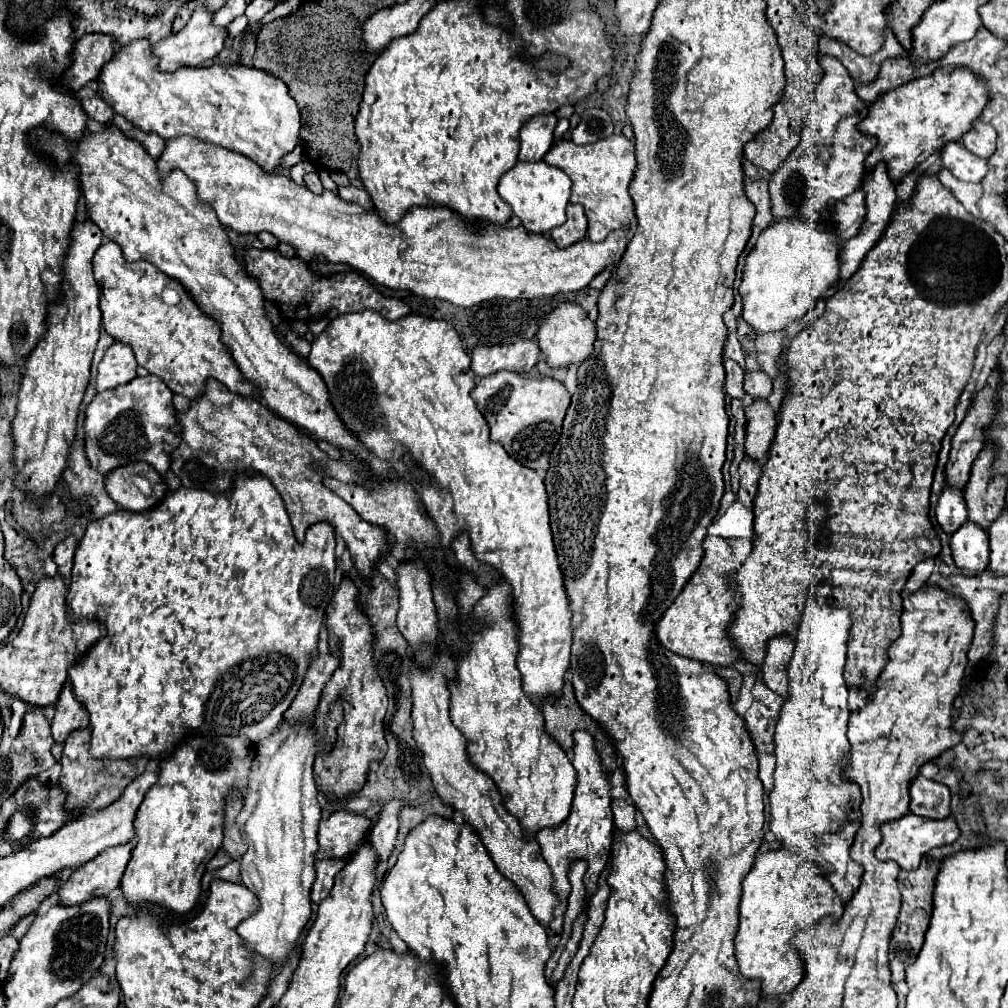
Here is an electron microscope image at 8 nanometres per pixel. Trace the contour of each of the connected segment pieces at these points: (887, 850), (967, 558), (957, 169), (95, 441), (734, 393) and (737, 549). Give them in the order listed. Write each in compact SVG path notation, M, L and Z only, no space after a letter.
M909 812L901 820L885 822L881 826L881 834L883 834L883 840L877 846L875 856L879 860L893 860L903 870L915 870L919 866L919 858L925 856L931 848L955 842L957 836L959 836L959 828L957 828L957 824L951 816L947 820L927 820L923 816L915 816L915 814Z
M965 522L951 536L951 552L953 560L965 574L979 574L989 566L989 536L979 528L979 524Z
M961 142L945 144L939 156L943 166L963 182L981 182L987 174L987 160L971 156L971 152L967 152Z
M153 374L145 378L137 376L125 386L99 392L85 410L87 458L101 474L139 460L147 460L159 474L165 474L169 470L167 452L177 444L179 428L175 422L173 392Z
M725 360L725 370L727 370L727 380L725 380L725 388L727 388L727 394L731 398L745 398L745 392L743 392L743 368L733 362L733 360Z
M705 536L703 540L703 560L699 568L693 572L689 582L683 586L681 594L675 598L675 602L665 610L665 614L655 624L655 638L671 652L699 660L705 664L715 664L715 674L721 676L731 694L731 702L737 700L739 688L743 684L743 676L733 668L721 668L731 666L735 660L739 660L739 652L731 648L727 638L727 628L731 624L733 614L739 608L739 588L735 570L745 562L745 558L751 554L753 544L747 538L719 538L719 536Z

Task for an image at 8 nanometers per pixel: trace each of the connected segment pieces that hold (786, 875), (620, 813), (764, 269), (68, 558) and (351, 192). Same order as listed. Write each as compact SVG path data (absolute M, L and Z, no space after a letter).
M771 850L767 854L757 854L755 864L751 872L743 880L743 894L741 894L741 906L739 906L739 932L735 936L735 958L739 964L739 970L745 978L759 980L761 982L761 994L767 1000L775 1000L781 996L791 994L791 990L797 988L803 976L803 962L795 948L791 946L791 940L813 926L819 924L823 918L841 918L843 904L837 892L831 888L831 884L821 876L821 870L803 856L795 856L787 850Z
M613 800L613 816L615 816L615 824L617 824L617 832L621 834L629 834L637 828L635 822L635 806L629 804L627 800Z
M800 217L775 220L765 228L755 248L745 258L743 282L739 286L743 298L743 318L757 334L787 328L797 316L805 316L817 300L825 298L839 280L841 244L831 232L831 224L803 224Z
M67 536L63 542L57 544L53 558L59 566L59 574L63 574L65 578L71 578L71 564L73 564L73 552L77 548L77 540L75 536Z
M339 186L337 192L339 192L339 196L341 196L343 200L357 202L357 204L361 204L363 208L371 208L371 206L373 206L369 194L367 194L365 190L361 190L361 188L355 188L355 186Z

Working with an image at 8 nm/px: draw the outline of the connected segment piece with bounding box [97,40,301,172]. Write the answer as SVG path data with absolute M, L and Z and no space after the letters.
M133 40L127 46L121 46L117 54L103 66L99 76L99 96L115 110L115 114L125 116L135 128L143 132L157 132L165 138L193 136L201 142L211 142L223 146L231 152L243 154L257 162L265 172L271 172L279 166L281 156L291 152L299 144L299 110L297 102L289 96L285 82L279 78L249 68L243 64L213 64L207 68L183 66L175 72L159 72L159 58L153 54L149 40Z

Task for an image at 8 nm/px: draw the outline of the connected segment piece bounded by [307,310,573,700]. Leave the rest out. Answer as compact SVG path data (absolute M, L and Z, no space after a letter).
M375 310L349 312L339 314L319 336L315 336L307 362L327 382L331 404L341 420L371 452L393 462L401 474L405 468L399 462L399 456L411 452L411 458L423 470L433 474L435 482L447 490L419 492L427 512L431 512L439 526L443 546L447 548L457 532L467 530L475 556L481 562L495 566L511 584L515 616L519 620L521 652L517 656L517 668L523 676L523 690L531 696L531 700L559 692L571 660L573 632L567 588L563 586L563 572L559 568L551 536L545 482L535 470L515 462L501 444L489 440L489 426L471 398L475 374L469 368L469 356L463 348L459 332L447 320L417 314L407 314L399 320L385 320Z

